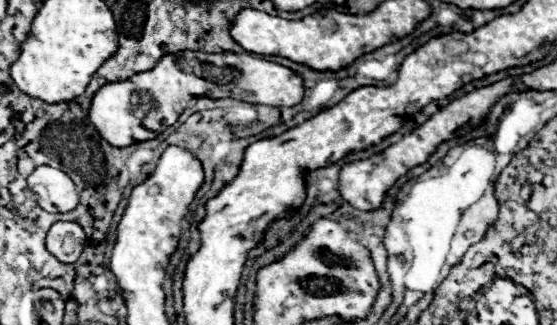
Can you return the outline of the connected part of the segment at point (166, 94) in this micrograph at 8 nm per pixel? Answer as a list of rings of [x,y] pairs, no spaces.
[[[177,52],[165,54],[155,68],[139,72],[127,80],[103,84],[95,92],[89,108],[89,120],[95,130],[111,146],[129,146],[131,140],[151,140],[173,126],[179,114],[187,108],[193,96],[207,98],[235,98],[249,104],[295,106],[303,98],[303,80],[293,70],[263,60],[255,54],[205,54],[205,52]]]

